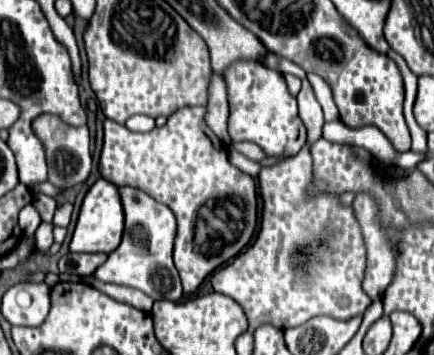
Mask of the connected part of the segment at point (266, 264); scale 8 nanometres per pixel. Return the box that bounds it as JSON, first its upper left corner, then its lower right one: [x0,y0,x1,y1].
[210,79,372,329]

